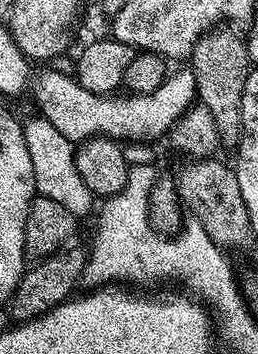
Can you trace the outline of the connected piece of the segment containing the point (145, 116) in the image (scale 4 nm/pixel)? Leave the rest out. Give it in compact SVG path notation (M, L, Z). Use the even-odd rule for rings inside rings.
M174 70L169 78L163 81L163 85L159 85L159 89L155 89L155 93L147 93L146 95L125 93L96 95L83 89L83 85L79 85L72 74L64 75L61 71L45 71L37 79L37 84L33 87L33 95L37 98L38 105L41 106L40 118L49 119L51 125L55 125L55 129L59 129L59 133L63 133L63 137L70 139L74 145L80 145L85 140L93 138L94 135L104 135L118 141L157 139L160 135L161 138L168 136L169 131L179 121L182 113L194 106L197 99L197 82L192 70Z

